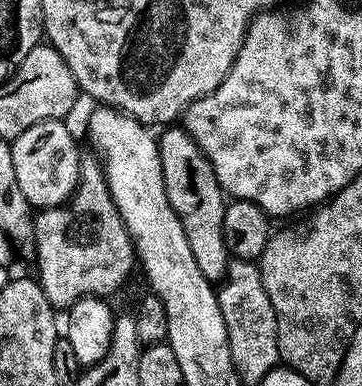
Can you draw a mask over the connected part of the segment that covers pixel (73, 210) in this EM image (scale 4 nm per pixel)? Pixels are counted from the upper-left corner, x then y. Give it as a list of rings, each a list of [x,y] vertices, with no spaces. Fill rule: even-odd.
[[[80,157],[79,183],[75,185],[75,193],[62,206],[43,208],[34,215],[35,252],[33,261],[39,265],[37,281],[45,292],[45,296],[56,308],[70,308],[74,302],[82,298],[110,299],[127,282],[131,269],[136,269],[135,246],[127,231],[127,225],[117,212],[117,204],[113,204],[113,196],[109,192],[107,178],[103,175],[103,163],[98,157]]]

